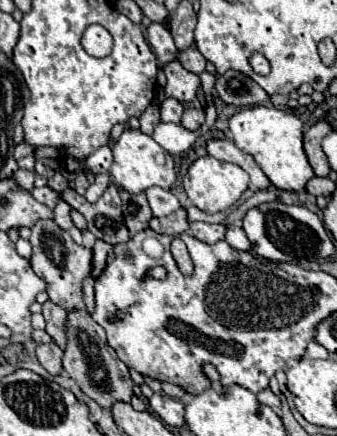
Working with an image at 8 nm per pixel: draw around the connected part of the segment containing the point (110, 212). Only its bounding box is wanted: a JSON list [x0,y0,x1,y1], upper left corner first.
[63,183,153,245]

